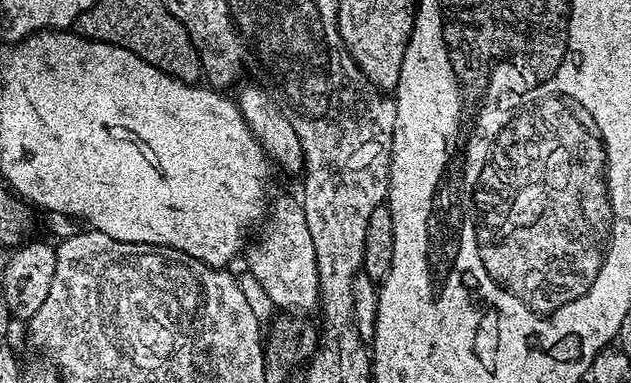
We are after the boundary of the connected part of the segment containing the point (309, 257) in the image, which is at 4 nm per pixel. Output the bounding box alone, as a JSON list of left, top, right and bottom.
[248,196,319,318]

